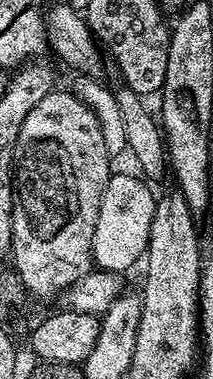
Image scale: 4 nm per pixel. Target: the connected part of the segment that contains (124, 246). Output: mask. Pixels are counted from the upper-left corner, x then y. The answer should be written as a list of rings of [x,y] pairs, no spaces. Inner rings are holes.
[[[112,173],[109,184],[101,196],[101,208],[97,212],[97,228],[93,232],[93,262],[100,270],[124,272],[147,253],[150,225],[153,224],[156,195],[152,187],[134,173]]]

